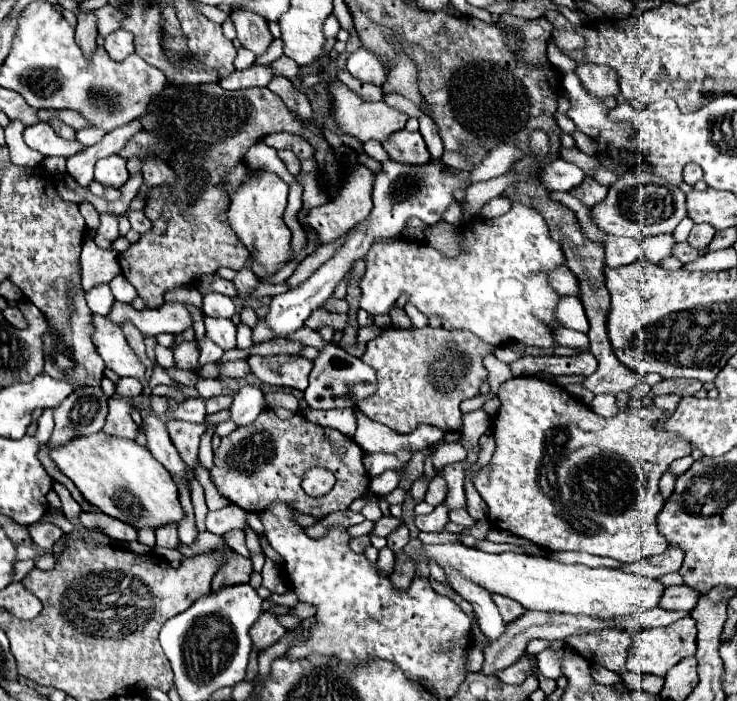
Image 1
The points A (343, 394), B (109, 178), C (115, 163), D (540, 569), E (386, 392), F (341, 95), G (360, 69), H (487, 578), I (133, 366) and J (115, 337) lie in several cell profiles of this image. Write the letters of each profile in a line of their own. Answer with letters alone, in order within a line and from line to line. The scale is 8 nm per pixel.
A
B C
D H
E
F
G
I J

